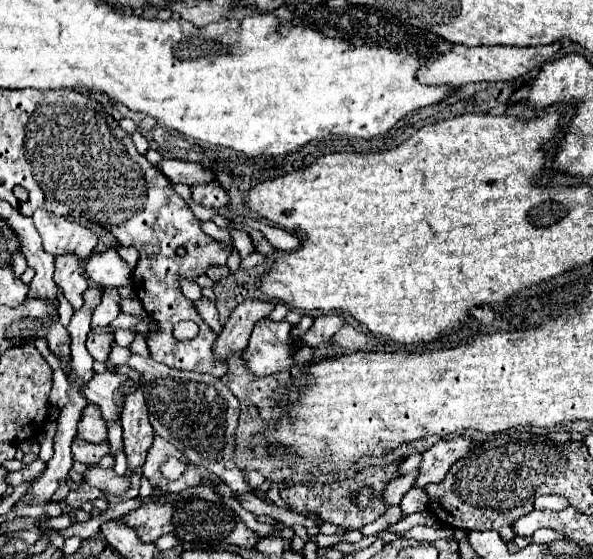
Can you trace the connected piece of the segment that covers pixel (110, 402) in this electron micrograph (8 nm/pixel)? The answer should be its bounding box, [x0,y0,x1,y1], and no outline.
[82,372,126,424]

